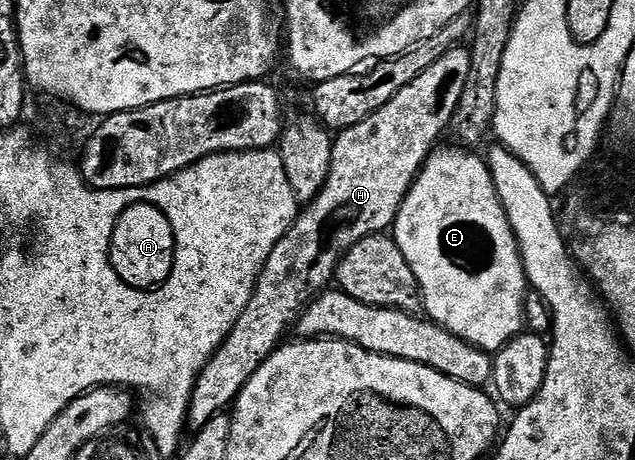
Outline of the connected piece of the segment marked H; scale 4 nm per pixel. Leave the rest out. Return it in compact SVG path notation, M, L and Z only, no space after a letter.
M462 45L453 47L448 53L444 53L444 57L440 57L440 61L436 61L436 65L429 67L425 73L420 73L420 77L416 77L412 85L404 85L404 89L400 89L400 93L396 93L396 97L392 97L388 105L376 109L376 113L372 113L364 121L337 132L333 140L332 165L324 189L320 189L317 197L299 210L298 219L290 226L288 233L280 237L276 249L272 249L256 281L256 289L248 305L244 305L244 313L240 313L240 321L232 325L232 333L228 333L208 365L204 365L204 369L198 374L190 398L188 423L191 428L208 425L214 415L223 414L233 404L256 369L260 369L266 358L277 351L287 338L286 330L289 327L291 330L297 324L303 307L331 286L340 256L347 247L356 245L364 237L386 233L393 228L394 218L398 215L408 189L414 184L414 178L426 164L430 152L435 150L442 130L445 132L454 119L456 105L460 105L460 93L464 93L464 81L468 81L469 68L469 50Z

